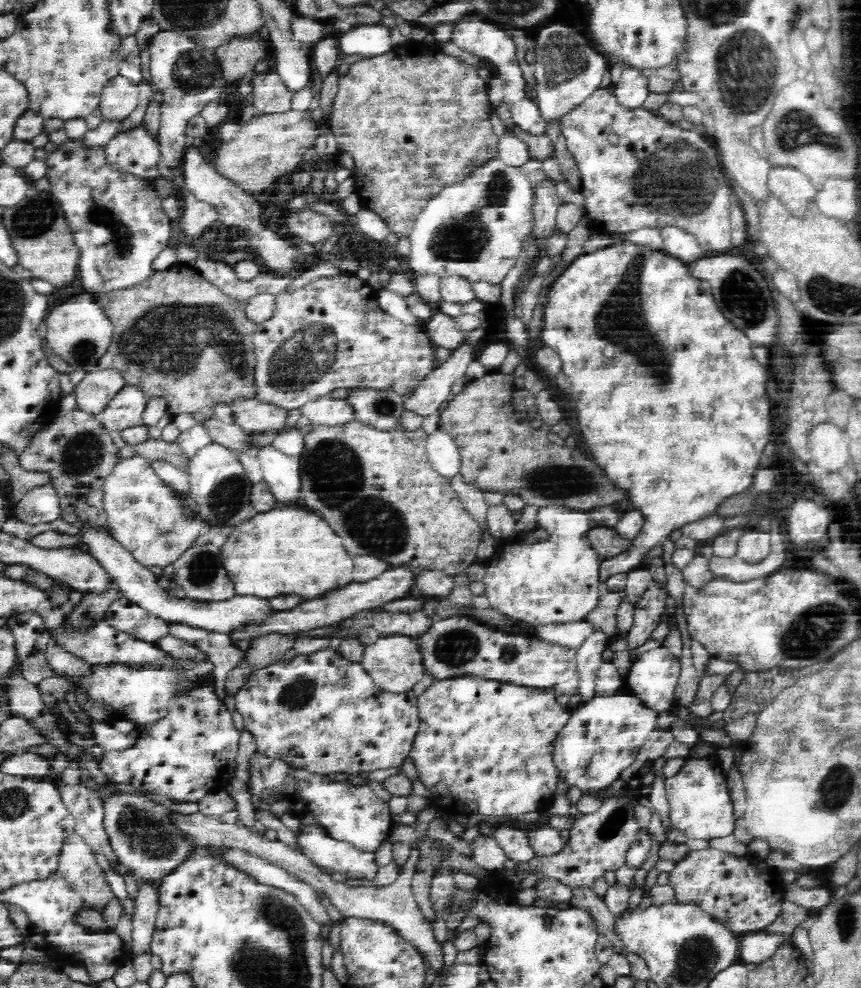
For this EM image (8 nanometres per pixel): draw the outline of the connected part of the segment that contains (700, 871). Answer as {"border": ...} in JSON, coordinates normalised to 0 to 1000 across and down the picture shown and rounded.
{"border":[[[820,858],[801,861],[801,864],[785,872],[785,879],[777,884],[777,896],[784,902],[784,909],[794,914],[806,914],[818,923],[830,928],[836,934],[846,936],[858,945],[886,943],[901,931],[912,907],[911,897],[901,889],[891,873],[872,872],[849,864]]]}

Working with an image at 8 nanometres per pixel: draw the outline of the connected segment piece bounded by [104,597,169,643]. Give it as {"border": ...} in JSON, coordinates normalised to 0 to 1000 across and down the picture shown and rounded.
{"border":[[[144,604],[128,610],[121,627],[125,632],[172,651],[186,648],[186,645],[196,641],[195,631],[174,623]]]}

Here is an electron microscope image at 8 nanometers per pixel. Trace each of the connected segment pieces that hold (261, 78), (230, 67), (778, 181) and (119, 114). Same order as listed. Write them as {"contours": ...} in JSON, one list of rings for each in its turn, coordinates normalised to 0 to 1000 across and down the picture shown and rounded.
{"contours":[[[[318,69],[308,73],[300,73],[293,77],[293,96],[295,96],[295,107],[304,115],[318,115],[337,113],[339,111],[339,97],[332,86],[322,76]]],[[[308,35],[293,39],[273,39],[249,51],[252,69],[261,87],[274,85],[295,71],[297,65],[314,52]]],[[[895,170],[892,190],[895,196],[911,206],[921,221],[934,223],[938,217],[938,206],[947,204],[947,190],[938,181],[923,172]]],[[[134,77],[120,89],[115,103],[117,120],[121,123],[142,123],[158,109],[160,86],[153,85],[143,77]]]]}

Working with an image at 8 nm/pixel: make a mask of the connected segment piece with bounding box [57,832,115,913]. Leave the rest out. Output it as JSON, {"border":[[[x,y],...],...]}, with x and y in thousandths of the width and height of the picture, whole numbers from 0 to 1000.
{"border":[[[88,842],[74,847],[66,882],[77,889],[78,895],[96,908],[98,919],[111,920],[118,924],[123,915],[134,908],[121,888],[122,882],[111,872],[107,858]]]}

